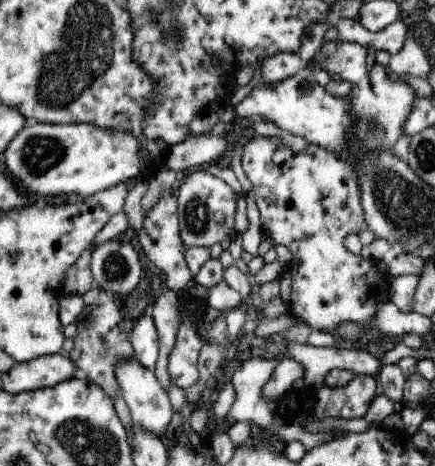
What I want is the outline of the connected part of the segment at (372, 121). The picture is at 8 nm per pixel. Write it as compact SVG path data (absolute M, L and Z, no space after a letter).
M333 39L329 41L319 51L321 58L316 58L311 61L311 65L316 65L318 70L323 69L328 75L329 78L337 82L349 82L351 83L351 91L343 96L349 105L347 105L347 110L351 112L351 123L349 123L349 134L346 132L346 139L344 140L344 145L341 148L338 148L335 152L325 150L322 147L315 147L315 145L307 145L305 149L300 153L295 153L282 143L280 137L250 137L247 139L244 144L243 155L242 155L242 168L245 170L248 180L251 181L252 191L254 195L254 202L259 210L259 216L261 216L261 227L265 234L272 239L272 242L275 245L285 245L289 248L289 251L292 251L293 261L288 267L285 274L278 277L281 280L281 293L280 297L285 301L288 311L292 315L295 315L297 318L307 322L309 325L312 325L314 329L320 331L321 329L333 329L337 323L341 321L353 321L355 323L363 323L367 321L369 317L373 317L377 313L377 305L381 301L387 301L390 299L388 295L388 283L389 277L386 275L381 275L378 277L377 272L374 270L373 262L363 261L361 255L356 256L355 254L349 252L343 246L343 239L351 234L361 233L368 229L368 225L365 221L364 209L362 206L362 193L360 185L362 184L362 177L364 176L364 167L360 161L369 154L380 154L380 153L391 153L391 156L395 156L395 145L401 136L405 135L405 129L403 129L403 124L405 120L409 117L409 114L412 112L415 100L419 97L417 91L410 86L405 81L396 81L395 79L390 79L390 74L393 73L389 70L389 65L383 66L377 63L376 49L370 47L369 49L365 46L361 46L352 42L341 42L341 40Z

